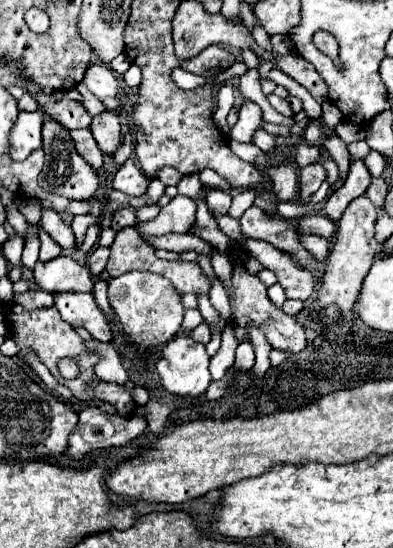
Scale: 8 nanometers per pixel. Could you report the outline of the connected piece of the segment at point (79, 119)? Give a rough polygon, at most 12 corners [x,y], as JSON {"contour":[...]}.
{"contour":[[36,101],[70,131],[90,127],[92,117],[78,101]]}

